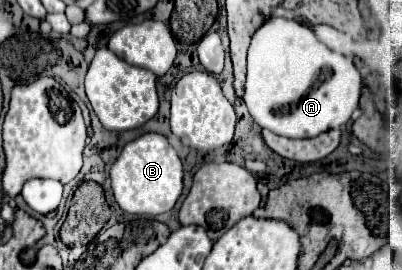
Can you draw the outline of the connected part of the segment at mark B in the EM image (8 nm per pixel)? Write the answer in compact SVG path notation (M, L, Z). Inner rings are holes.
M147 132L123 146L119 158L111 166L111 190L123 212L151 216L169 212L183 190L183 164L163 134Z

